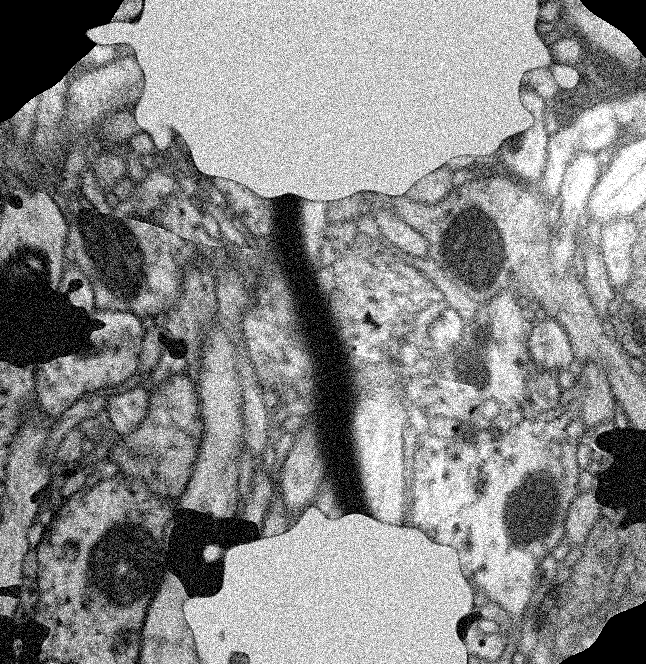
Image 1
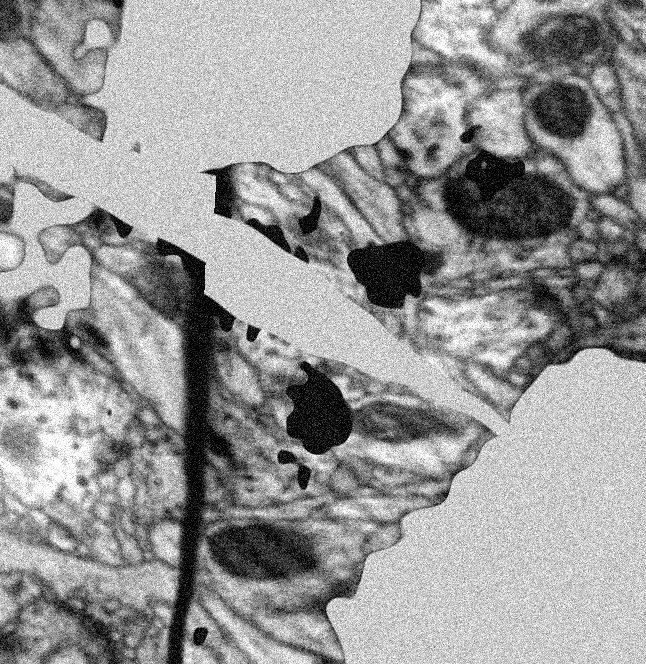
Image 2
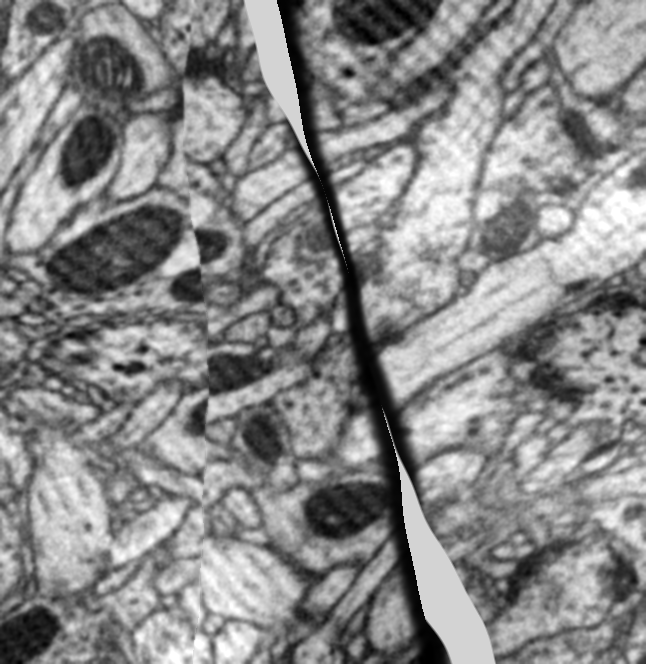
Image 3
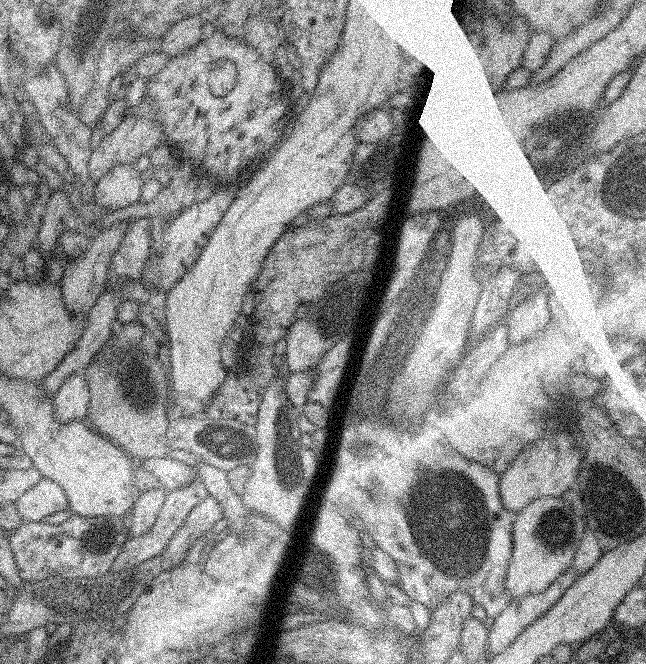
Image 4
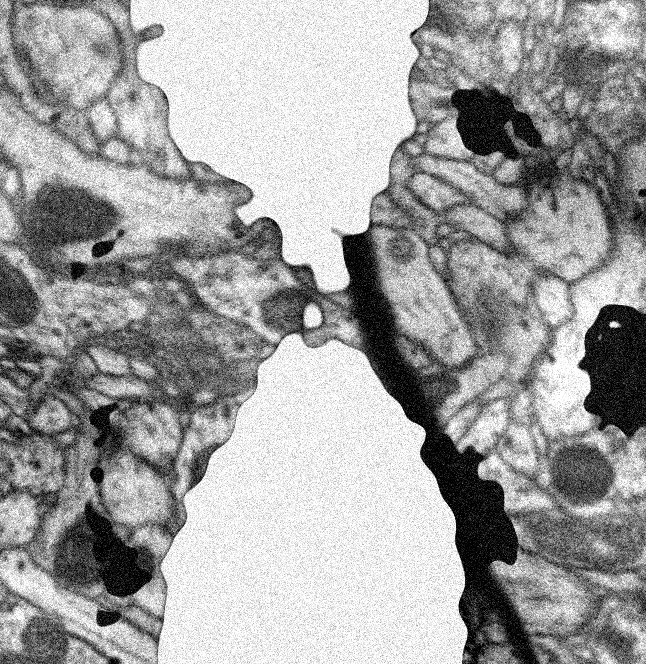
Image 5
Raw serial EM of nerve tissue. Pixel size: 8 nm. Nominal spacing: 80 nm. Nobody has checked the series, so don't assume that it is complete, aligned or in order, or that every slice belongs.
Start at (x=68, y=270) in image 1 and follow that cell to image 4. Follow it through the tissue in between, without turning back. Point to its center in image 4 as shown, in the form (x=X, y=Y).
(x=545, y=469)

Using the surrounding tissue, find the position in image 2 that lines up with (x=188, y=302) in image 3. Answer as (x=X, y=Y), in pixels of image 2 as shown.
(x=431, y=280)

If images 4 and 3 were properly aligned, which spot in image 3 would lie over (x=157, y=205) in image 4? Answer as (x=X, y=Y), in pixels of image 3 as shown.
(x=505, y=420)

